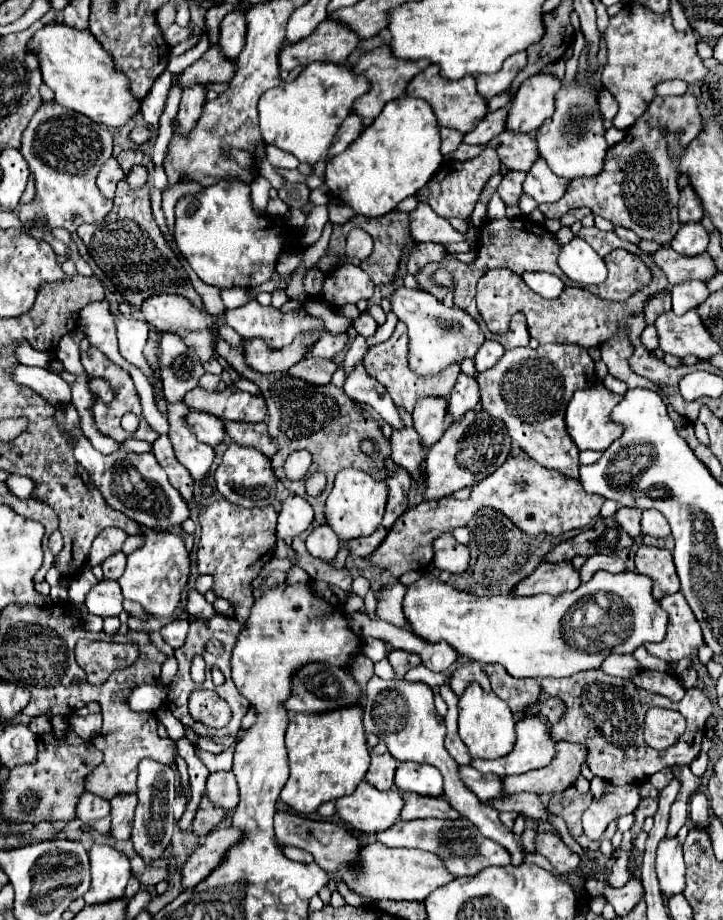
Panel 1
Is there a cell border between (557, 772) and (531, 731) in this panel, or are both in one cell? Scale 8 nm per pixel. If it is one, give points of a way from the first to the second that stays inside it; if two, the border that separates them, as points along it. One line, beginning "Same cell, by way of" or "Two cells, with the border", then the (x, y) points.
Two cells, with the border (503, 778), (526, 774), (531, 770), (538, 770), (539, 768), (551, 765), (551, 762), (556, 758), (557, 741)

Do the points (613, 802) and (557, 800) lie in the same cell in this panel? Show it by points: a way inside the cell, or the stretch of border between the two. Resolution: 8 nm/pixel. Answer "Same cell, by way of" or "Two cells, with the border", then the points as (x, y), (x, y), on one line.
Two cells, with the border (594, 801), (582, 818), (583, 830), (587, 838), (592, 840), (601, 839), (609, 824), (617, 821)

